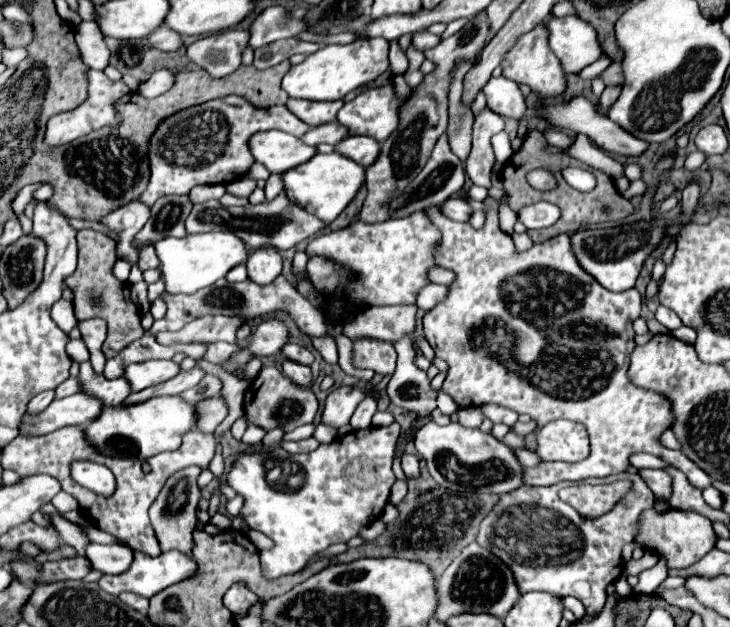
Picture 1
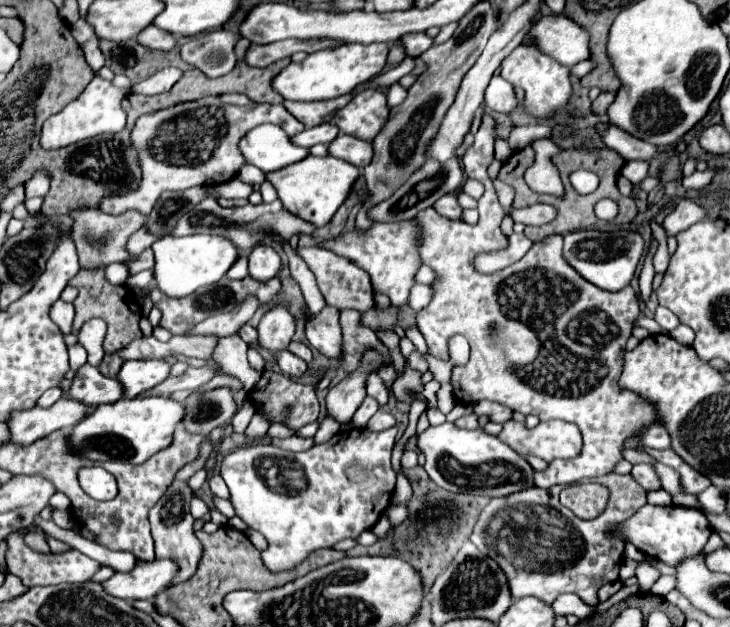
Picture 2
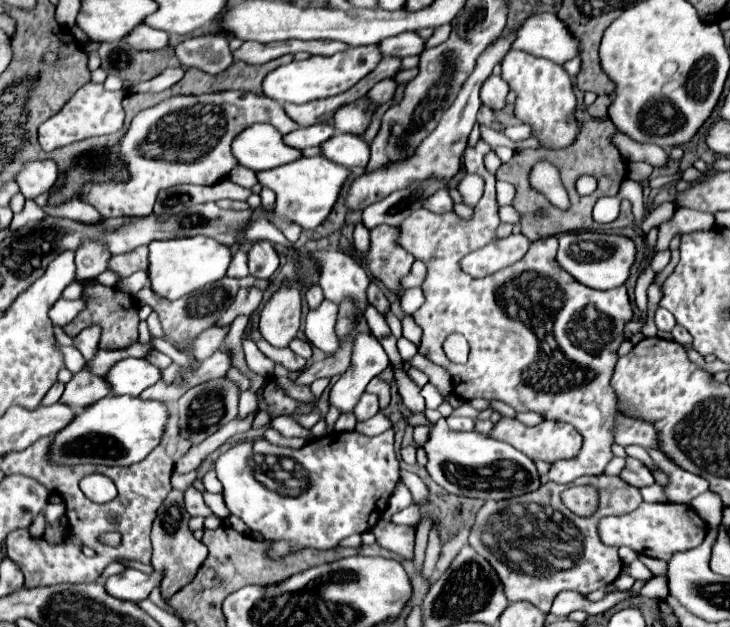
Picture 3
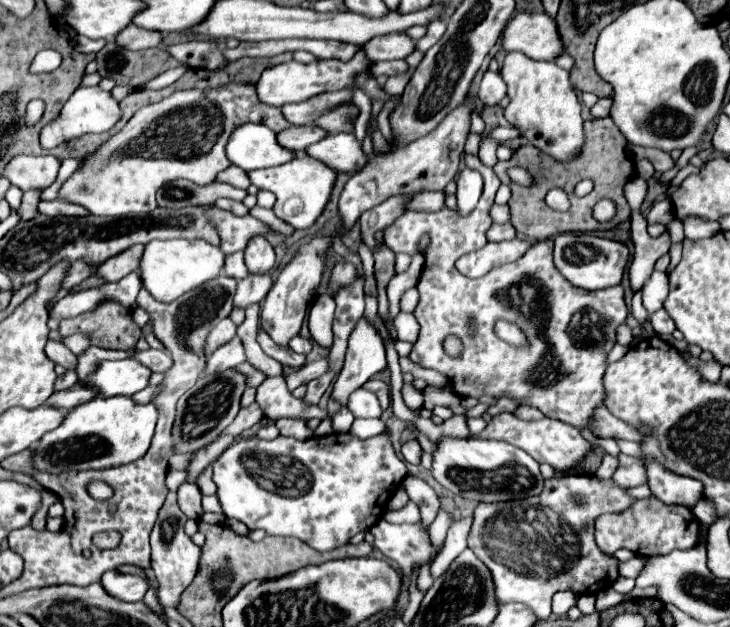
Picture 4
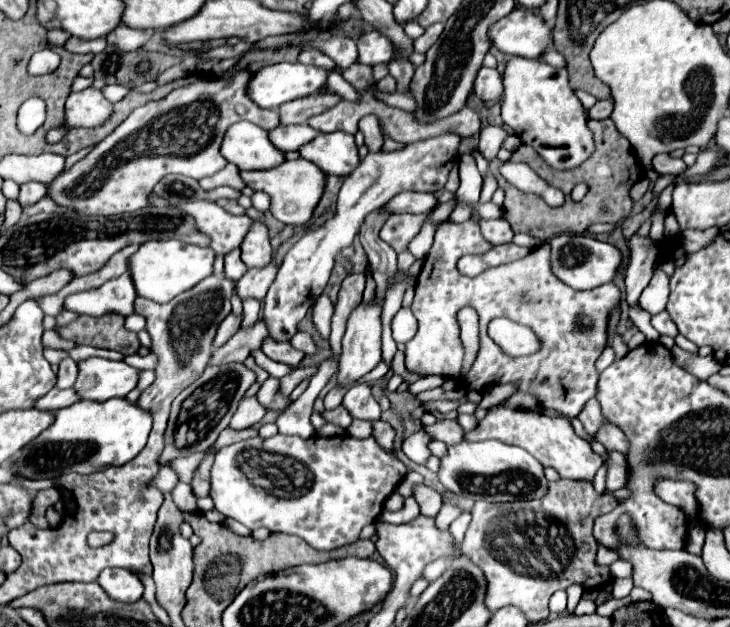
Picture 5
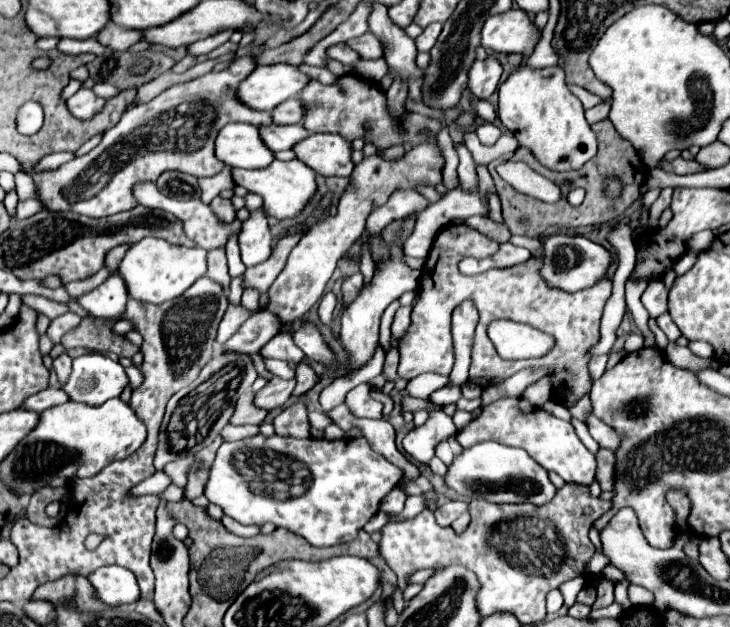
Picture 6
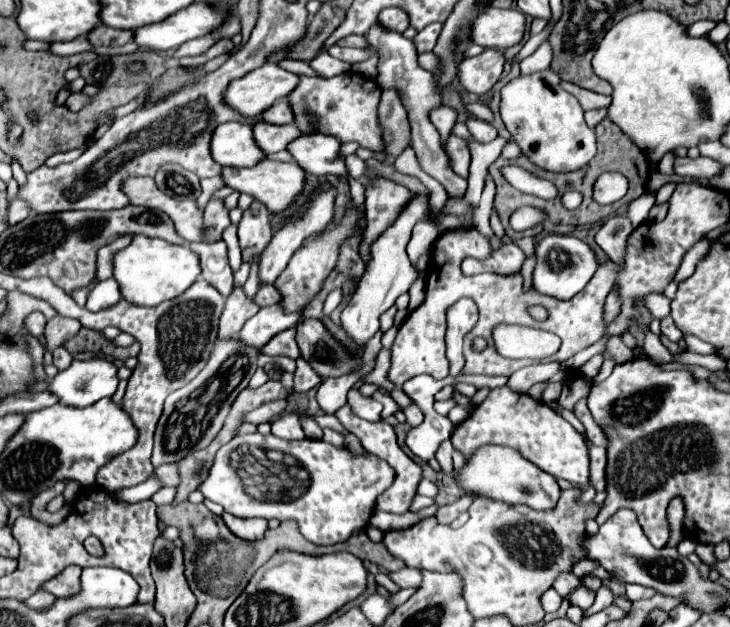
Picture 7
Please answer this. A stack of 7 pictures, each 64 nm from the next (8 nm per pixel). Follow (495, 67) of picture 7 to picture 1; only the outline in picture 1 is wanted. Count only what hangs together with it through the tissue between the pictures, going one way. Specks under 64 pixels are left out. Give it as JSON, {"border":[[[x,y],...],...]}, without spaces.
{"border":[[[504,76],[490,78],[490,82],[484,86],[484,94],[486,94],[488,108],[492,112],[506,116],[506,118],[514,118],[514,120],[522,118],[526,104],[524,104],[524,96],[516,82]]]}

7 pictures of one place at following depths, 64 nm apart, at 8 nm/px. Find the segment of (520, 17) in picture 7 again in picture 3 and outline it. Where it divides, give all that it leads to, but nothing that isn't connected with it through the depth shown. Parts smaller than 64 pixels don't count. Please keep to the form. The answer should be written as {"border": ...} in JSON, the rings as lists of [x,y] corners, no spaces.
{"border":[[[554,12],[528,16],[516,28],[516,40],[512,42],[512,48],[552,60],[556,64],[564,64],[578,52],[576,42],[572,36],[568,36],[568,28],[560,24],[560,18]]]}

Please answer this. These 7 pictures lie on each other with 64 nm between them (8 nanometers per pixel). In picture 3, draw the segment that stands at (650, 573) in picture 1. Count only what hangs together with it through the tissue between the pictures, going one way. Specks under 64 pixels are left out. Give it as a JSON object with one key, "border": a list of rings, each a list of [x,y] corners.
{"border":[[[636,560],[628,564],[628,574],[630,574],[632,578],[636,578],[636,580],[638,580],[638,578],[640,578],[640,580],[650,580],[650,578],[652,578],[652,572],[650,572],[642,562],[636,562]]]}

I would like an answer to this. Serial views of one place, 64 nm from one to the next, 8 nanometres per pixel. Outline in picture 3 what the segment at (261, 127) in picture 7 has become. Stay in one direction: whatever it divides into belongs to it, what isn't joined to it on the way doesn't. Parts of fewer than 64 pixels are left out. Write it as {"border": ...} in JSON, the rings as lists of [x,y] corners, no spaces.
{"border":[[[314,124],[314,126],[306,126],[306,128],[298,128],[294,132],[284,134],[284,144],[304,150],[308,146],[320,146],[324,140],[328,140],[334,134],[334,128],[330,124]]]}

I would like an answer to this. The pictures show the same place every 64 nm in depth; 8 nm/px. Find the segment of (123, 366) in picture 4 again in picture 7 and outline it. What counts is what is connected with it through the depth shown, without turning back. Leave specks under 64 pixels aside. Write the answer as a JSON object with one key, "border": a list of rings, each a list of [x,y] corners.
{"border":[[[74,358],[66,370],[60,370],[48,382],[48,392],[64,406],[88,406],[114,394],[118,386],[116,366],[106,358]]]}

